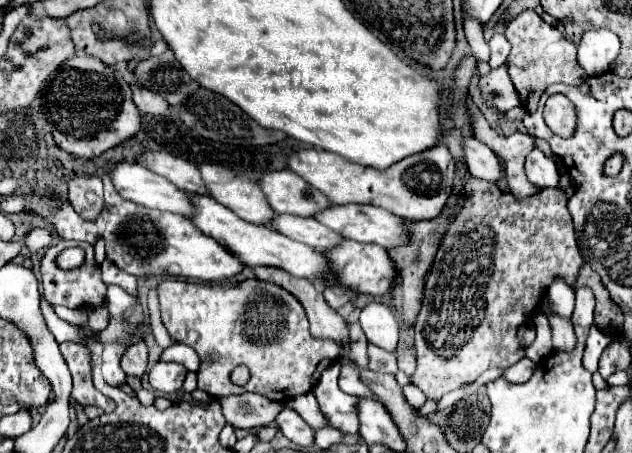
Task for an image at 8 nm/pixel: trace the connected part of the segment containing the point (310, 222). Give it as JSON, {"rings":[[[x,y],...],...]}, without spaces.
{"rings":[[[274,213],[272,221],[268,223],[272,229],[280,231],[282,235],[306,243],[310,247],[314,247],[316,251],[324,251],[330,249],[332,245],[338,245],[342,235],[340,233],[332,233],[330,229],[326,229],[324,225],[320,225],[316,219],[312,217],[298,217],[298,215],[280,215]]]}

